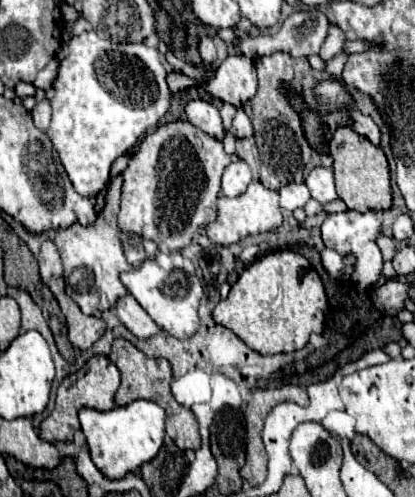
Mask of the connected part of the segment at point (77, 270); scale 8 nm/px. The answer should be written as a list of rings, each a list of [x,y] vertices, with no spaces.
[[[105,195],[105,207],[97,217],[95,225],[83,227],[75,223],[67,231],[55,231],[55,237],[53,237],[53,243],[57,245],[63,261],[67,295],[81,307],[85,315],[97,315],[101,311],[111,309],[117,303],[117,299],[121,299],[127,293],[127,289],[119,281],[119,273],[129,269],[123,255],[121,239],[119,239],[121,231],[117,227],[119,201],[121,201],[119,197]]]

